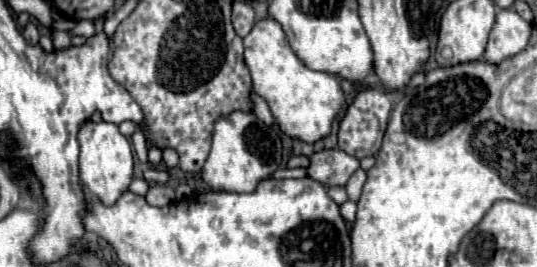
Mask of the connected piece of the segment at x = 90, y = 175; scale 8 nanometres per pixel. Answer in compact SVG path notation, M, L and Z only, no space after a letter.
M85 122L83 128L79 130L79 144L81 144L79 170L81 170L81 182L85 190L95 198L99 198L105 206L113 206L133 180L131 142L119 132L117 124Z

